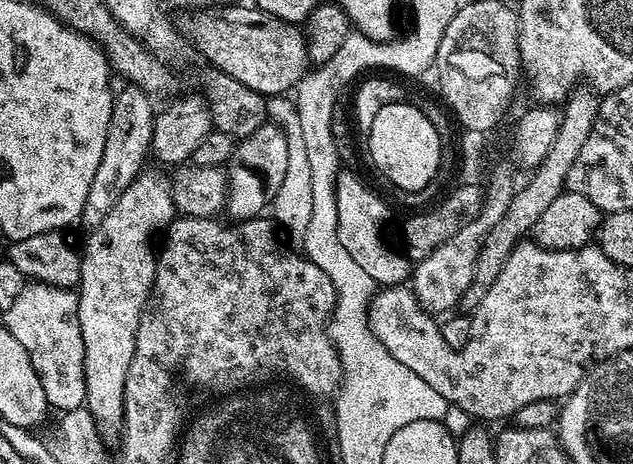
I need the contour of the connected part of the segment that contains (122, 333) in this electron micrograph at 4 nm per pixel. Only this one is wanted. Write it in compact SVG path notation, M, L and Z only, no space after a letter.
M145 168L132 181L130 188L118 196L118 204L102 216L97 226L91 227L88 243L82 246L80 259L80 284L78 287L78 324L84 341L84 379L86 380L86 409L94 416L96 428L106 436L121 425L126 392L126 372L130 372L130 360L134 356L134 344L138 336L138 324L152 297L152 285L156 279L157 251L152 250L152 237L167 231L178 211L172 203L170 178L166 173Z

